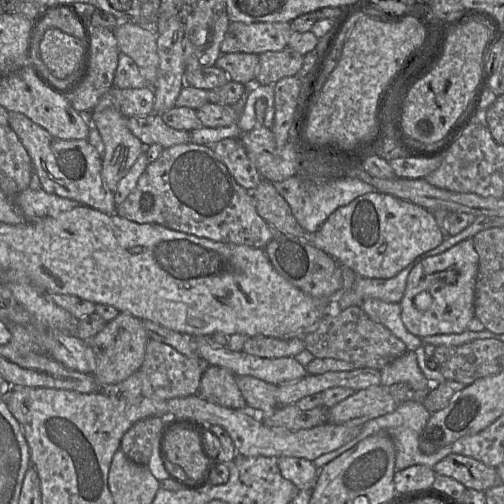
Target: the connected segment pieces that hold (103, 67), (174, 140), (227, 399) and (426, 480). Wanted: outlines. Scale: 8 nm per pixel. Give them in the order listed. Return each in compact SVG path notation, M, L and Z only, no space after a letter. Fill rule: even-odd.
M103 27L91 29L91 58L86 79L69 98L72 107L89 114L100 98L112 87L120 50L114 30Z
M160 115L134 116L127 119L127 126L145 147L159 144L164 149L190 142L190 132L169 127Z
M207 366L197 394L203 399L230 409L244 409L247 403L236 383L237 376L219 366Z
M413 465L396 471L393 478L396 493L401 497L432 489L435 476L433 468L426 465Z

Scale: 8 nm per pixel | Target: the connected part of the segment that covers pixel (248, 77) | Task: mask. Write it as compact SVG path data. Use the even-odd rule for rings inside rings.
M224 53L216 62L216 66L226 72L230 80L247 84L257 81L258 54Z

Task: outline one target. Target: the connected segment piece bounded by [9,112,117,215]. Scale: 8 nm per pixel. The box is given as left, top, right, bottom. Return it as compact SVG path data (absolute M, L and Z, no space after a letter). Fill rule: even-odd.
M9 112L9 126L28 152L34 172L38 175L44 191L75 200L107 215L116 214L114 194L102 177L102 160L88 139L64 140L54 137L46 129L18 112Z

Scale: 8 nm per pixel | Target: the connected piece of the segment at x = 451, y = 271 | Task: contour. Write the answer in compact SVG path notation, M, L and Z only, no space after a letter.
M464 240L447 251L433 255L410 272L400 302L406 329L420 338L440 334L460 334L474 318L474 299L479 256L473 240Z

